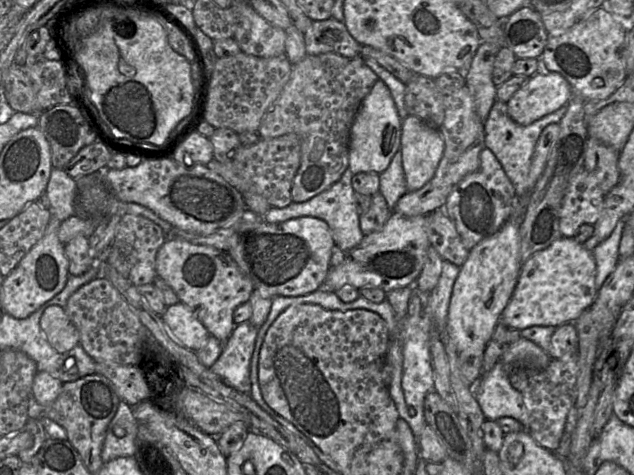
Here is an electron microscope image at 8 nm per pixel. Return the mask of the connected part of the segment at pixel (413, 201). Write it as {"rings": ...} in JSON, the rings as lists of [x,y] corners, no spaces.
{"rings":[[[467,85],[444,95],[445,118],[439,128],[444,140],[444,153],[433,178],[421,189],[407,192],[397,201],[393,212],[412,217],[428,215],[444,206],[455,186],[467,175],[475,172],[480,164],[480,153],[485,146],[484,123],[480,120],[472,93]]]}

